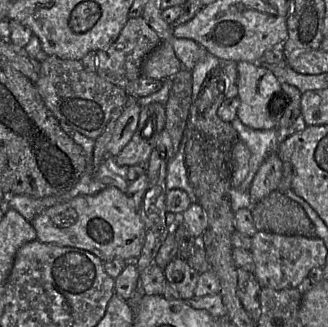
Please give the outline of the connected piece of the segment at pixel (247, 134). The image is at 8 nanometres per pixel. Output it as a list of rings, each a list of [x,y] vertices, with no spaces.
[[[238,117],[231,122],[231,125],[237,131],[239,139],[251,151],[248,175],[238,188],[241,191],[248,191],[266,157],[273,152],[278,153],[280,145],[278,129],[276,127],[270,130],[255,130],[245,126]]]

